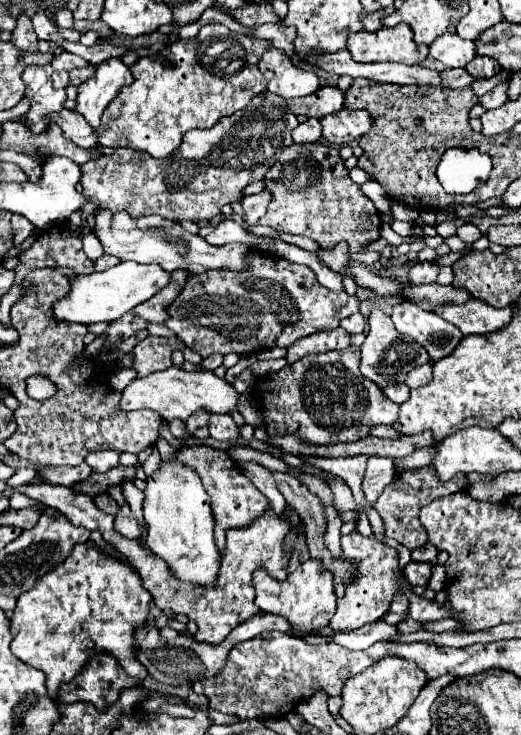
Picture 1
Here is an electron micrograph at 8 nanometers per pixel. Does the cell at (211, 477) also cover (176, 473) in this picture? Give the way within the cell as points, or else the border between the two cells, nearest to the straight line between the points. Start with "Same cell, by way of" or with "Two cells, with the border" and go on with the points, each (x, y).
Two cells, with the border (176, 455), (185, 466), (190, 467), (190, 469), (193, 469), (198, 474), (206, 493), (210, 496), (215, 521), (215, 544), (223, 552)

